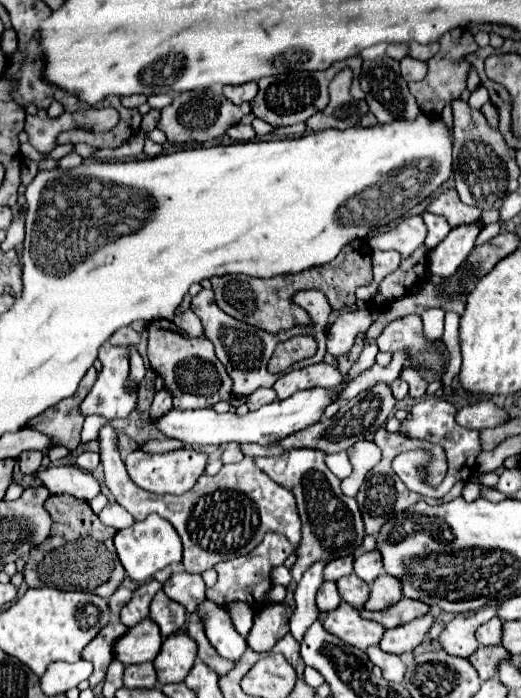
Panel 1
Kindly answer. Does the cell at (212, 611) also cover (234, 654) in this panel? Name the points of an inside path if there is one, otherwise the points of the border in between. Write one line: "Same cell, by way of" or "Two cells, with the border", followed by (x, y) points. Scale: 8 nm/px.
Same cell, by way of (223, 633)

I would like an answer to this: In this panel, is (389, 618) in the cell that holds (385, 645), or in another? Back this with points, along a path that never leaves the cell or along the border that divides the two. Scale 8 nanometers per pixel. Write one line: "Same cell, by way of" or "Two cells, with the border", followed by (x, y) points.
Two cells, with the border (386, 629), (393, 629), (397, 626), (408, 624), (409, 622), (412, 622), (413, 620), (420, 618), (421, 616), (426, 616), (434, 612)

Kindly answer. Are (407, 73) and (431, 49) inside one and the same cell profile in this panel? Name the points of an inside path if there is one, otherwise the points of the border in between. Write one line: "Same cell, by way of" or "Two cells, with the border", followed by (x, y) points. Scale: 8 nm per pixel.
Two cells, with the border (408, 55), (411, 56), (411, 58), (416, 58), (417, 60), (422, 60), (423, 62), (427, 63)

